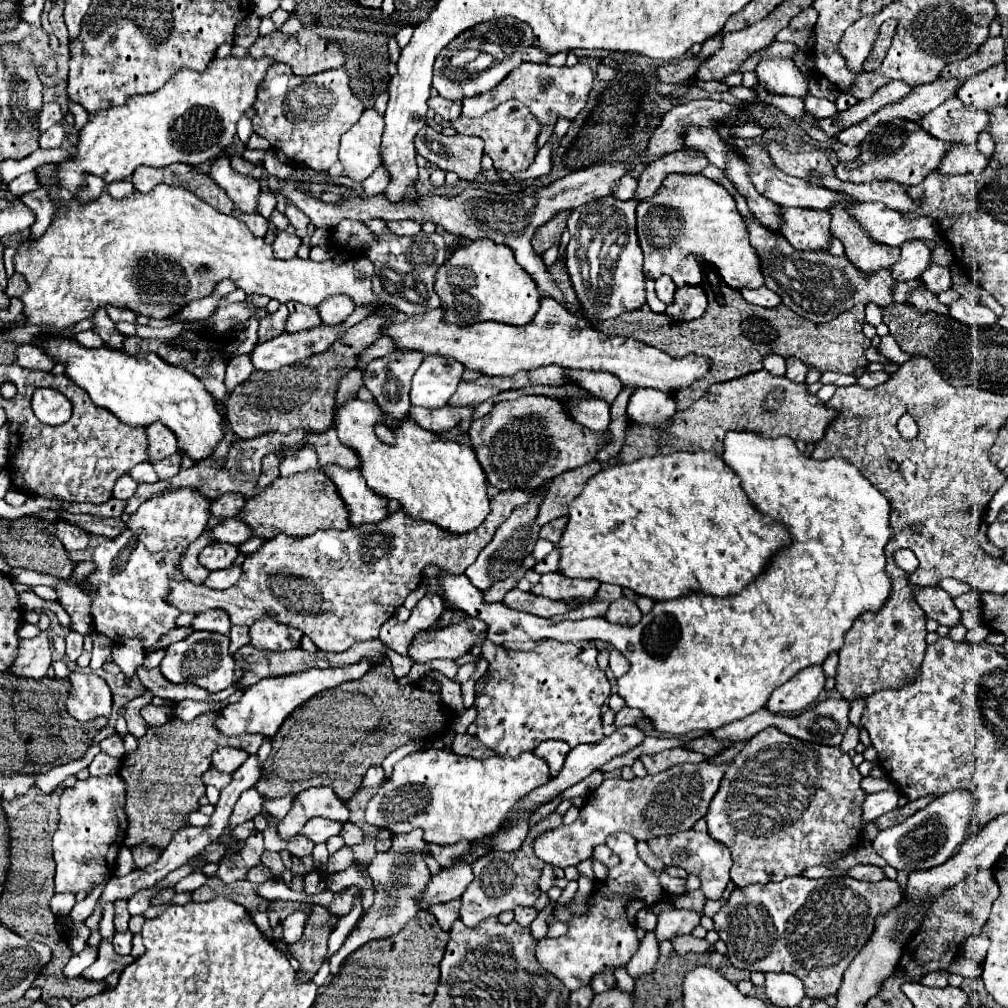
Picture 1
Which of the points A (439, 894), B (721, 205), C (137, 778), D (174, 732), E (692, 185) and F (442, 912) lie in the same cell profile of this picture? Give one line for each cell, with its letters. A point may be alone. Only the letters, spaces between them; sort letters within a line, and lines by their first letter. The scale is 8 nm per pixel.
A
B E
C D
F

